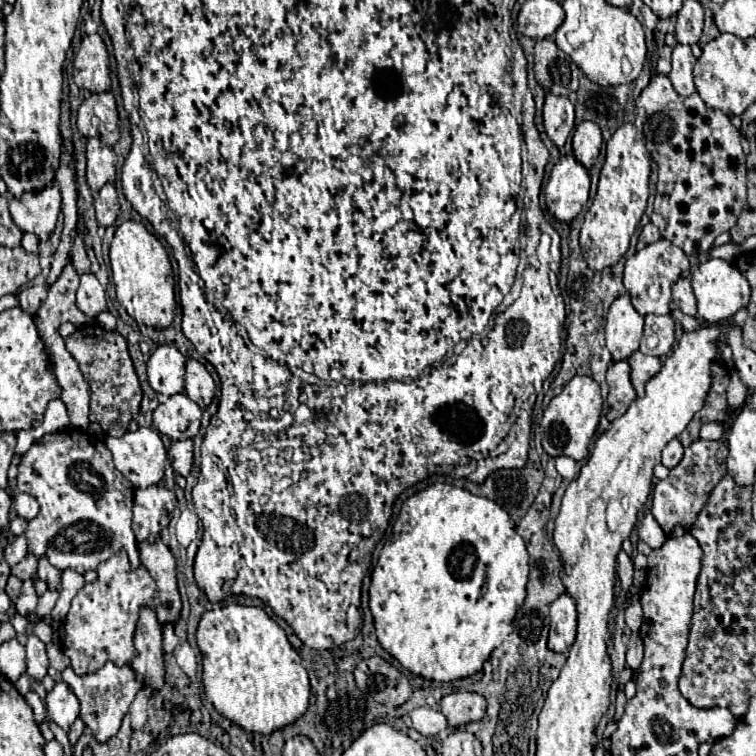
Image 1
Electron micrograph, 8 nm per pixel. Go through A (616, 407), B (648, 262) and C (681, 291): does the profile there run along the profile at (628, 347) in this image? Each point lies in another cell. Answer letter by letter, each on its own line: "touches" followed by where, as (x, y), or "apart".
A: touches (619, 360)
B: touches (633, 306)
C: apart

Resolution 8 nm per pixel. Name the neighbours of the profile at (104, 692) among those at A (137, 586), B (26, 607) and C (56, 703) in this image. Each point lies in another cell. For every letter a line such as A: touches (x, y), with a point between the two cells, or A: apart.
A: touches (98, 669)
B: apart
C: touches (72, 694)

